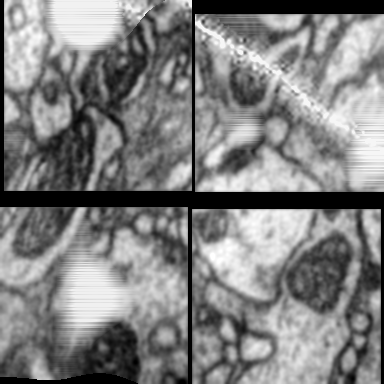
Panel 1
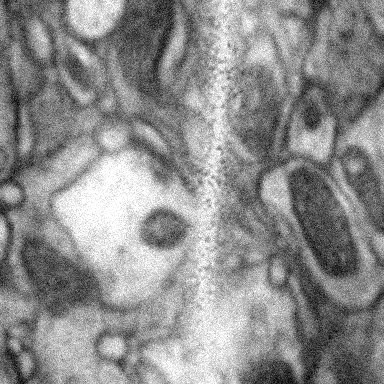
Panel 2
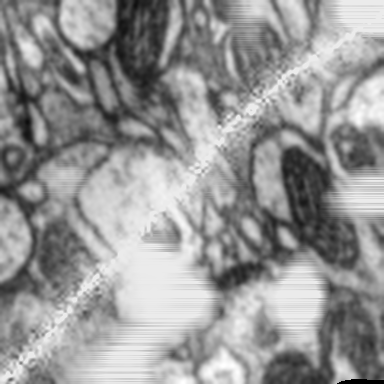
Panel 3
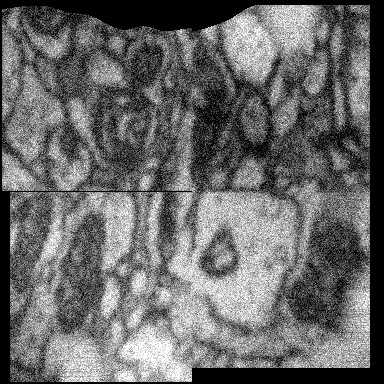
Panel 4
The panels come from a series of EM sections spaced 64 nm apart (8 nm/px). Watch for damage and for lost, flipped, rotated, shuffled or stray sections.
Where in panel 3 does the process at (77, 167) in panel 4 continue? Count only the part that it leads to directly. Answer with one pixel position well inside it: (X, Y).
(298, 93)

